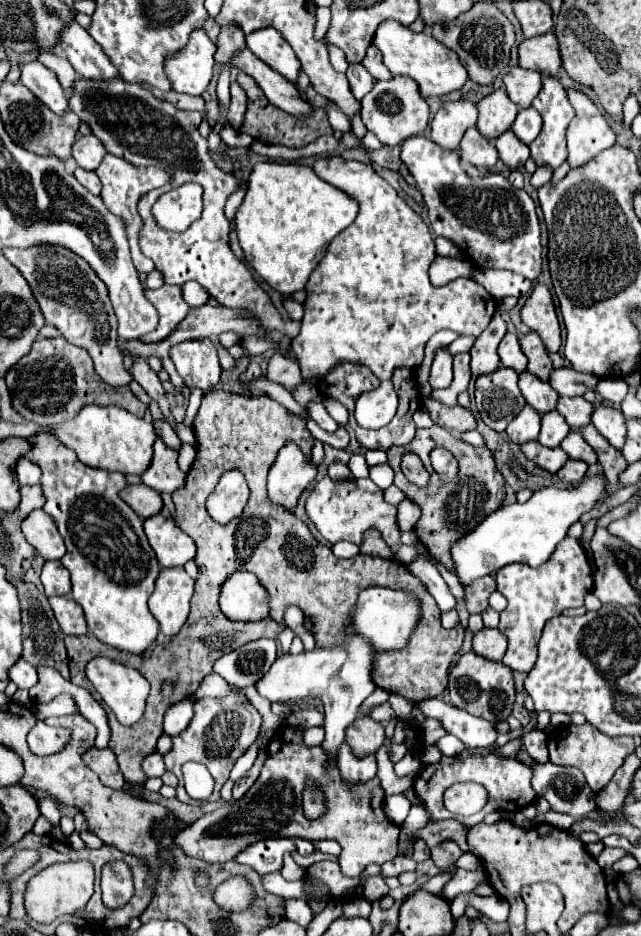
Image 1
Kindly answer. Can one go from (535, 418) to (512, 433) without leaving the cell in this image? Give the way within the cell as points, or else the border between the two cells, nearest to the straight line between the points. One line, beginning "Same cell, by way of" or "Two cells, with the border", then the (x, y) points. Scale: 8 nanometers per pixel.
Same cell, by way of (521, 420)

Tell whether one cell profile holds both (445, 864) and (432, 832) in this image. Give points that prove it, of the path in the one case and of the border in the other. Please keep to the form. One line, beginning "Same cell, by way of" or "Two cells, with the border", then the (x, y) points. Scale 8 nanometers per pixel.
Two cells, with the border (430, 848), (435, 847), (441, 841), (452, 839), (457, 845), (460, 845), (464, 853)

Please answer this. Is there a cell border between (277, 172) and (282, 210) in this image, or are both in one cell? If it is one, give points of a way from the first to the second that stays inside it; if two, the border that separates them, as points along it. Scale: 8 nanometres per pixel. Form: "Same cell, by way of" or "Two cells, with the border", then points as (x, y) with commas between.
Same cell, by way of (284, 191)

